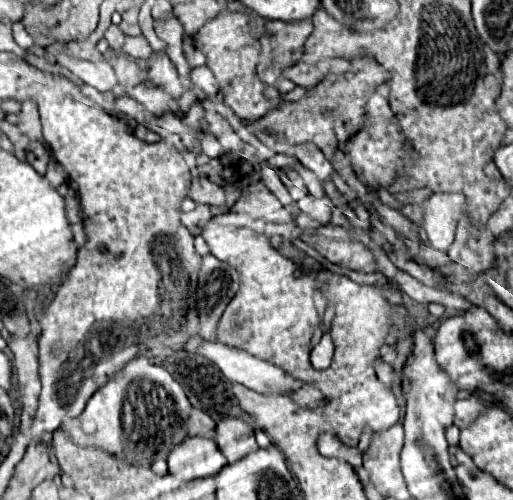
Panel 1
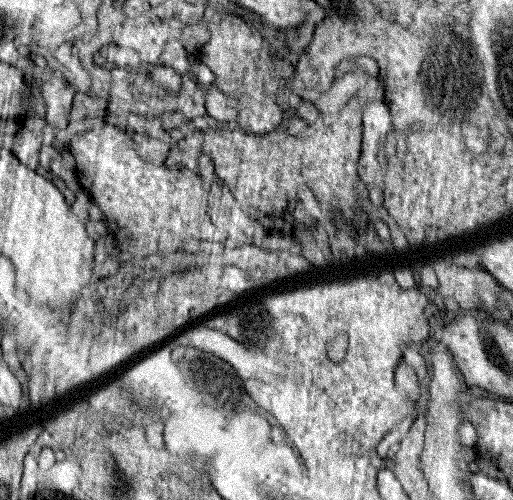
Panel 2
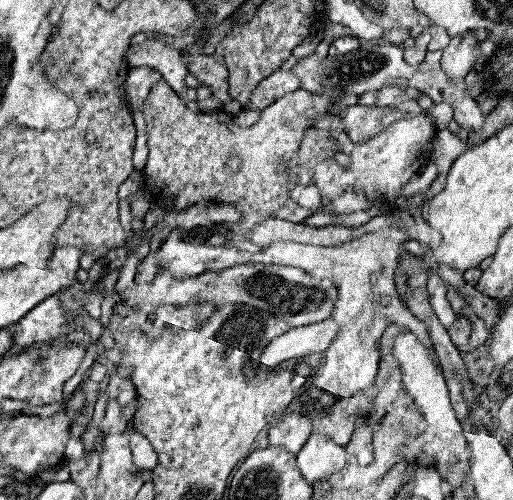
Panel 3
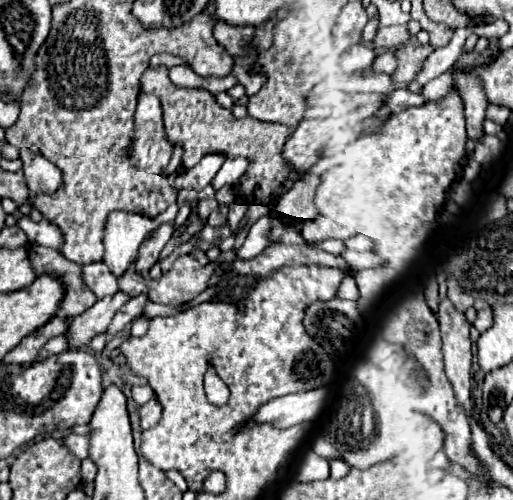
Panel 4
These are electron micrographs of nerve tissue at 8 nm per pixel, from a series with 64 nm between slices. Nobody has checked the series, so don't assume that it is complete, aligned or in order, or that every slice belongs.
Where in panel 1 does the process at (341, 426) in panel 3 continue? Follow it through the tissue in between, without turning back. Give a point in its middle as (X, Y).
(201, 424)

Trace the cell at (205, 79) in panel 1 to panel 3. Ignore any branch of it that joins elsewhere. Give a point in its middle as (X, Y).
(282, 83)

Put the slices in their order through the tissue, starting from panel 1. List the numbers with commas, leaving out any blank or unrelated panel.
1, 4, 2, 3

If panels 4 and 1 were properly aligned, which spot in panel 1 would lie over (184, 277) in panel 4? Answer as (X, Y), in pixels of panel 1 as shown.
(347, 248)

